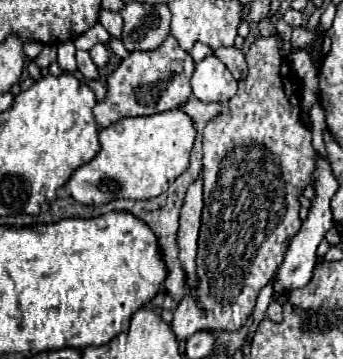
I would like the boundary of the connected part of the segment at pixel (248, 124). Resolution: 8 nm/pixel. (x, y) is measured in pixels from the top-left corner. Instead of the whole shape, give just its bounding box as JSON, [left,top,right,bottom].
[171,35,315,341]

